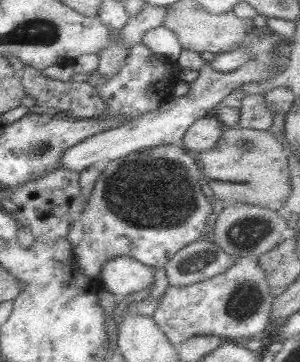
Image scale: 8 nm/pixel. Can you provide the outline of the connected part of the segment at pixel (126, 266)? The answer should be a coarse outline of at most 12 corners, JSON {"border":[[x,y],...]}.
{"border":[[129,256],[106,259],[98,279],[124,300],[153,284],[155,268]]}

